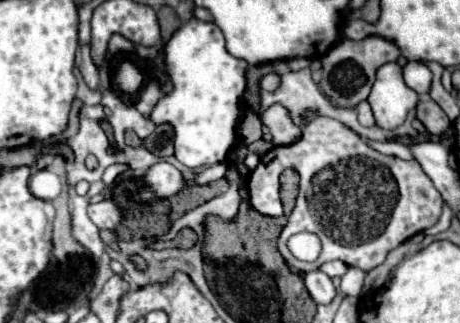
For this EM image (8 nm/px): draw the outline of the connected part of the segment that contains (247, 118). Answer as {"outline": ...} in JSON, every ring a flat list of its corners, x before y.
{"outline":[[249,109,243,113,243,119,239,123,239,135,245,145,249,145,251,141,259,141,259,137,261,137,261,121]]}

